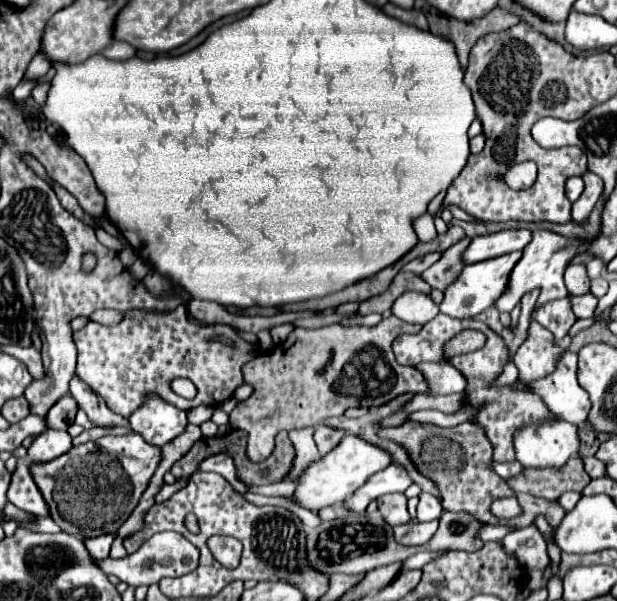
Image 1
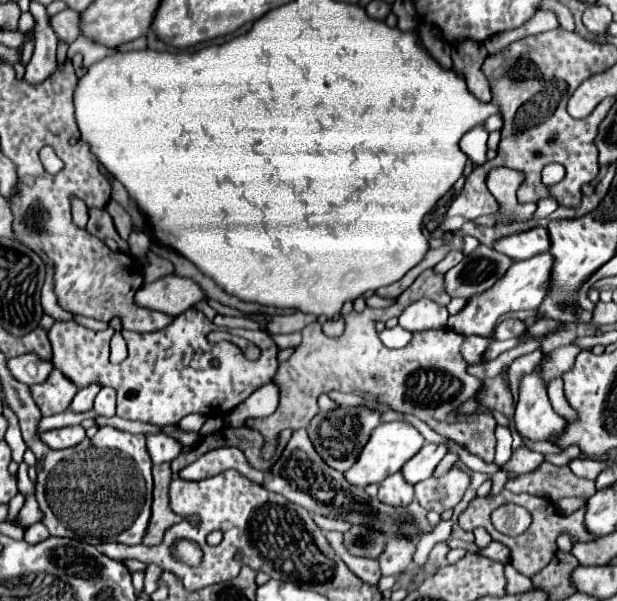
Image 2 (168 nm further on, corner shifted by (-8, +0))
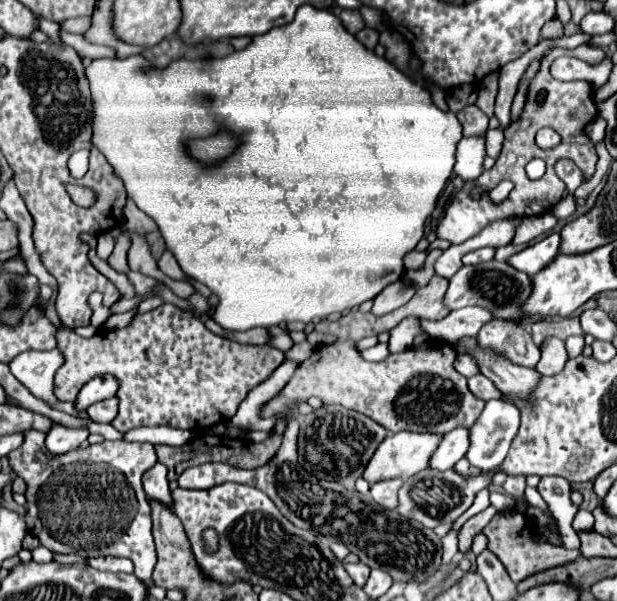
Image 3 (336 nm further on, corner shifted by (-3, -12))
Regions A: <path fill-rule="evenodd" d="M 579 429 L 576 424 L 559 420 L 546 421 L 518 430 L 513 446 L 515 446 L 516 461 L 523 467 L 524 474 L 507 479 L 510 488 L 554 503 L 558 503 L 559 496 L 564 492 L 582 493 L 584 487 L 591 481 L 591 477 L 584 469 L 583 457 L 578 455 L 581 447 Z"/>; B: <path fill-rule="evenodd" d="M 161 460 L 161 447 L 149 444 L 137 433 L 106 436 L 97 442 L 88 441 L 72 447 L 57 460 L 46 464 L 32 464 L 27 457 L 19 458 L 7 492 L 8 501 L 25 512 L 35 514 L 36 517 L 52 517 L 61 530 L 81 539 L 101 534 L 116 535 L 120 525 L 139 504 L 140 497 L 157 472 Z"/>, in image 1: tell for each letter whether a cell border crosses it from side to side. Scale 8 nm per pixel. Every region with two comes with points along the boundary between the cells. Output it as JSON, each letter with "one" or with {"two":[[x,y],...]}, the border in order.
{"A":{"two":[[577,455],[574,455],[559,470],[531,469],[529,467],[524,469]]},"B":{"two":[[31,463],[29,465],[31,477],[48,505],[51,516]]}}

